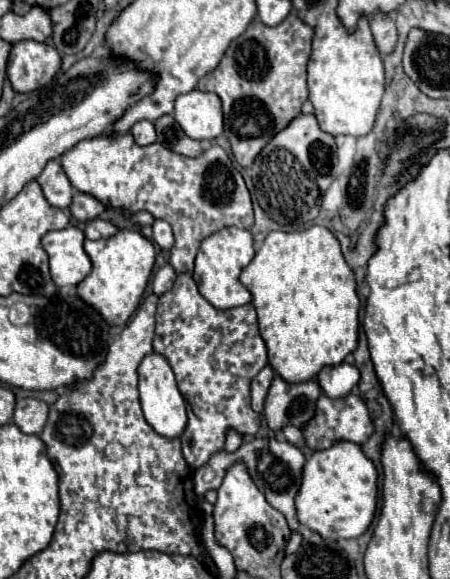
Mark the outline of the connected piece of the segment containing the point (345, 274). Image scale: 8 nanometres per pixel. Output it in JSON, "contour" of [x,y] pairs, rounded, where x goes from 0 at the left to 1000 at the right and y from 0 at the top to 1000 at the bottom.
{"contour":[[[698,387],[667,401],[600,401],[564,449],[538,466],[533,487],[560,508],[578,580],[596,601],[596,629],[631,660],[684,660],[702,653],[720,632],[751,632],[778,608],[791,604],[800,563],[800,515],[791,508],[791,480],[756,435],[751,415],[729,394]]]}

